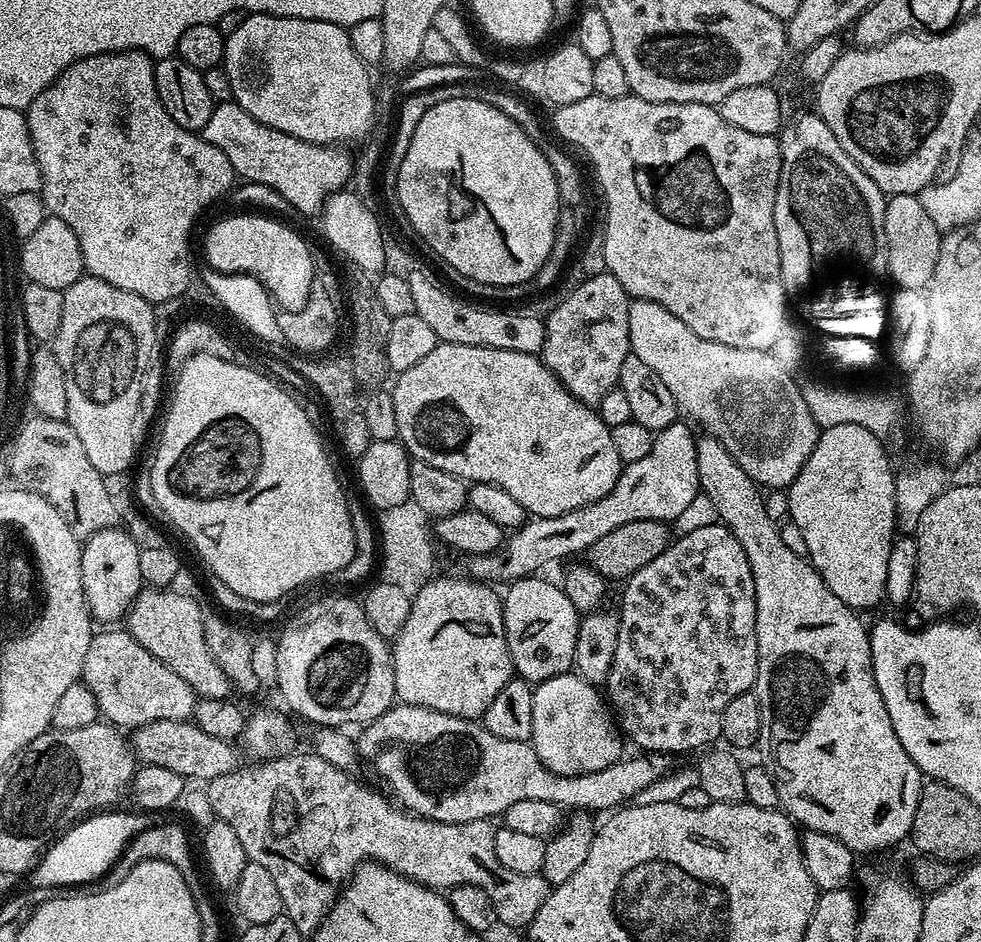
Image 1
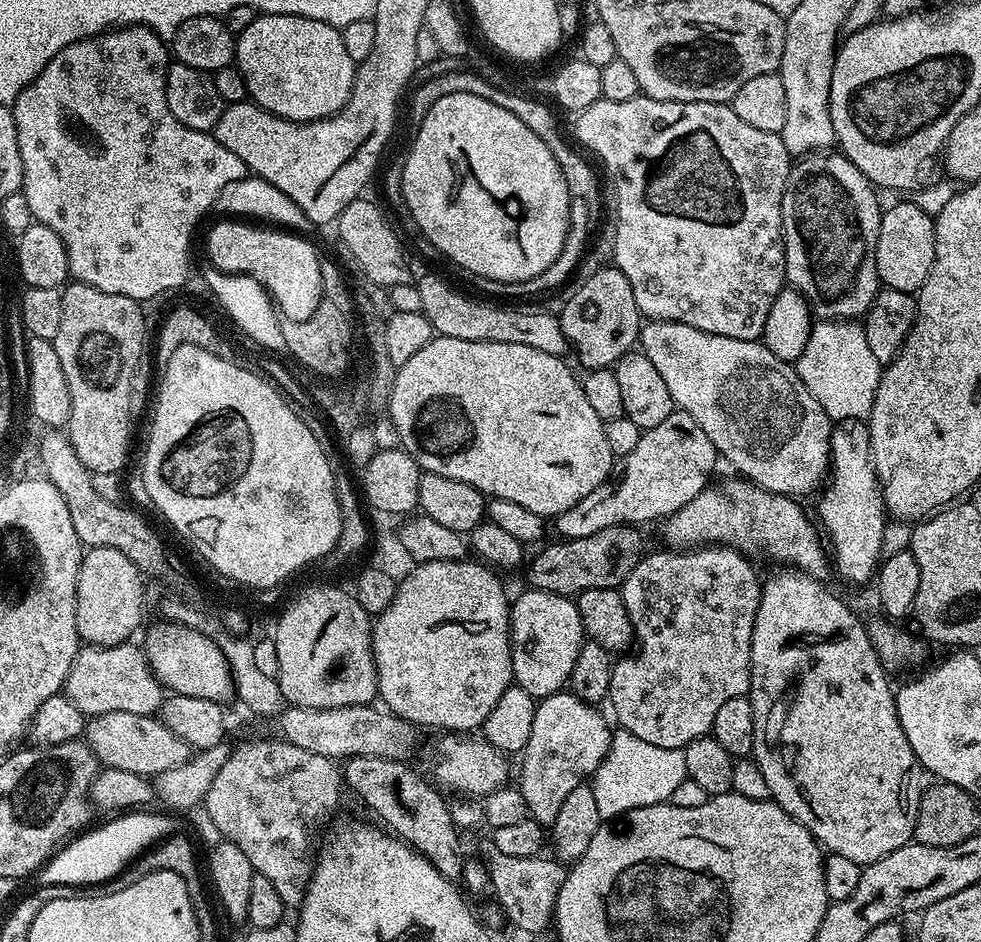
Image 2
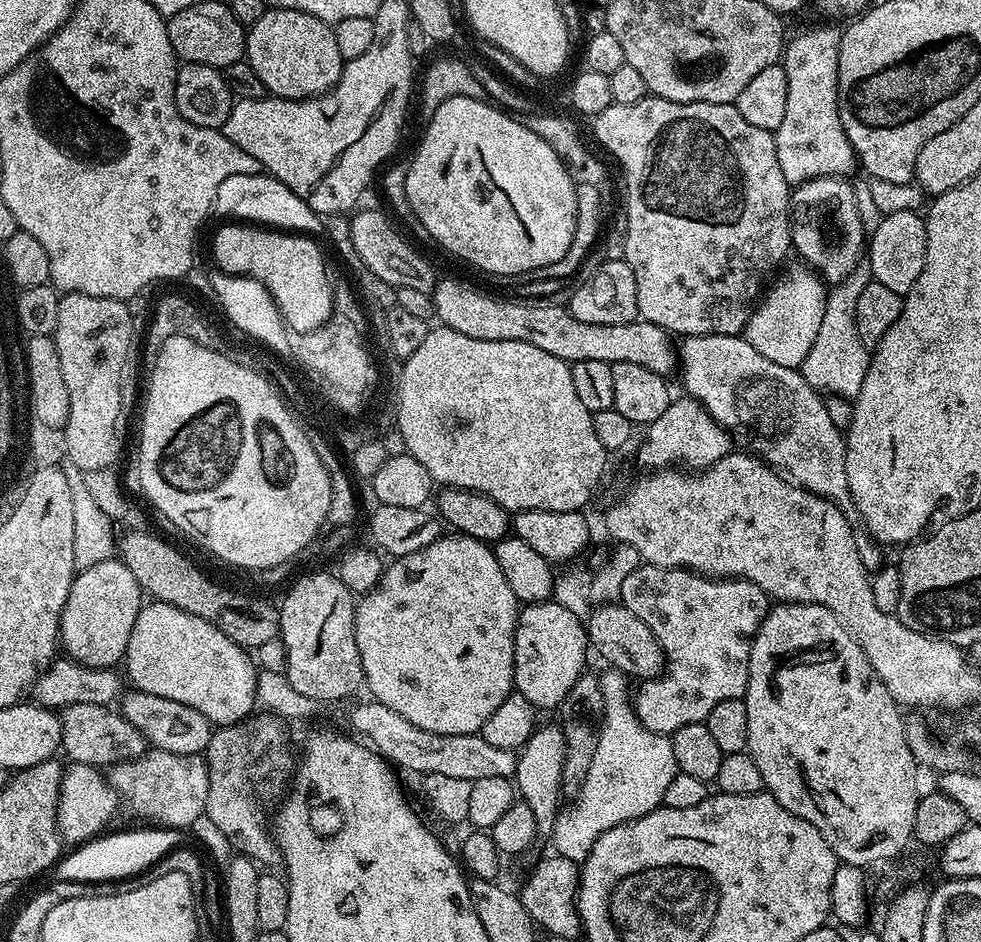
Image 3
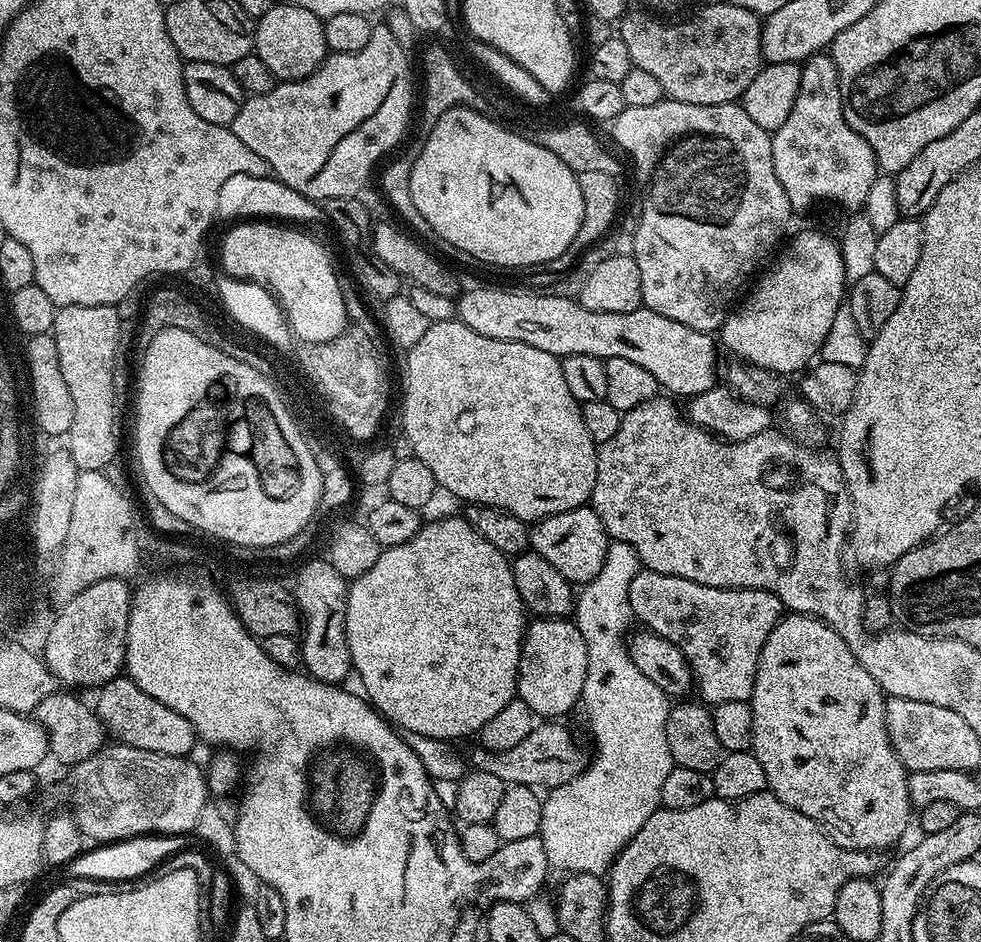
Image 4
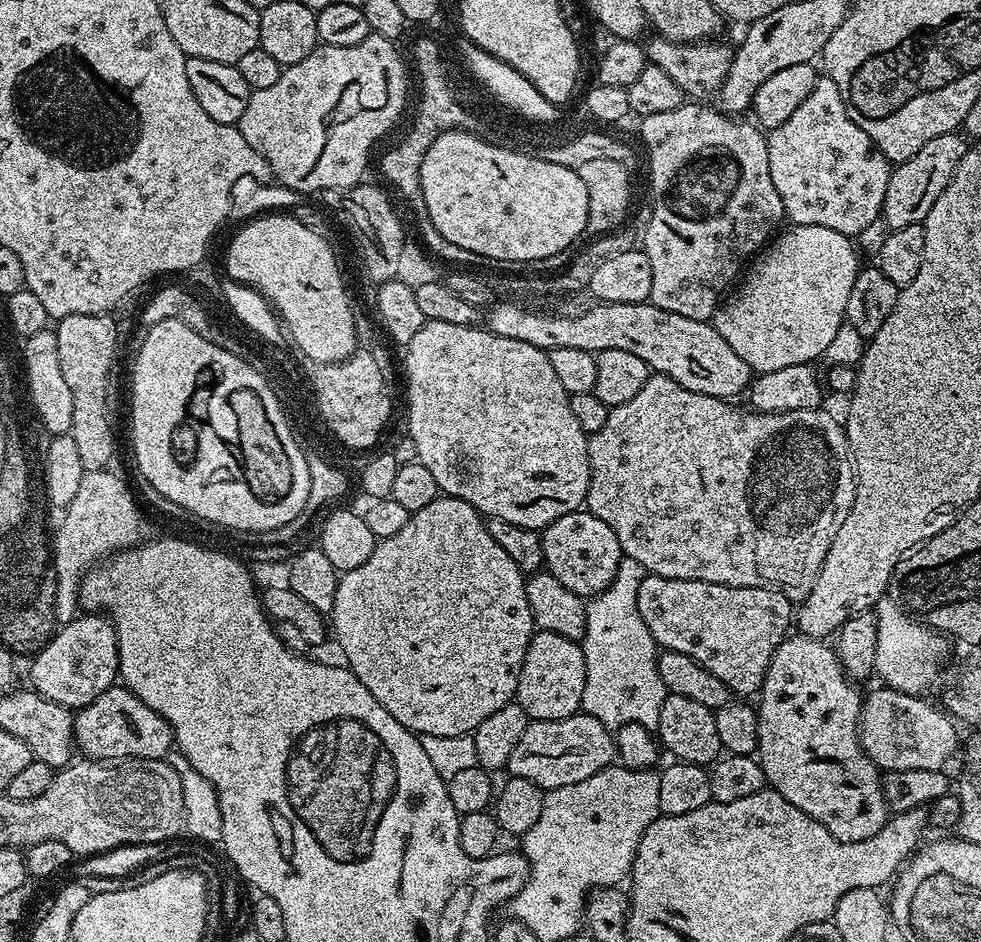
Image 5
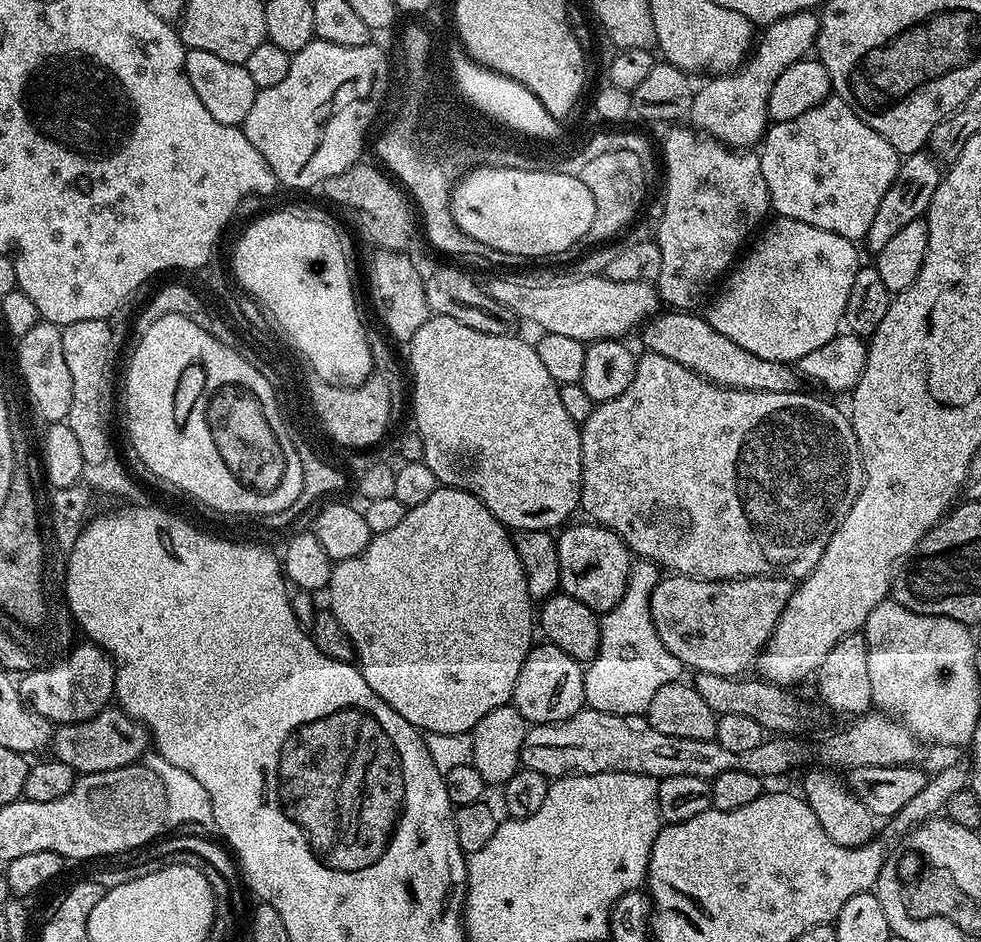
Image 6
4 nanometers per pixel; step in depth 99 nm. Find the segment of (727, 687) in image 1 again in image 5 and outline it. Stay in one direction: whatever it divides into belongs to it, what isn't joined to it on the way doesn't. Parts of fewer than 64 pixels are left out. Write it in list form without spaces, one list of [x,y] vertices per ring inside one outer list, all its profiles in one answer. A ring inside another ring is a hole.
[[[648,574],[642,584],[638,587],[638,614],[642,614],[642,622],[646,622],[646,626],[650,630],[650,634],[656,639],[657,645],[661,649],[669,652],[677,652],[678,654],[686,654],[690,658],[694,658],[694,662],[698,662],[706,670],[710,670],[710,674],[714,674],[714,678],[722,678],[722,682],[726,682],[726,686],[732,693],[742,695],[748,698],[748,695],[759,693],[760,687],[764,684],[764,675],[770,666],[770,662],[774,658],[774,654],[778,650],[778,646],[789,635],[790,629],[794,624],[794,604],[789,600],[788,596],[781,592],[778,588],[735,588],[734,586],[722,586],[721,584],[711,584],[710,582],[698,582],[697,580],[675,580],[674,578],[662,578],[661,576],[653,576]]]

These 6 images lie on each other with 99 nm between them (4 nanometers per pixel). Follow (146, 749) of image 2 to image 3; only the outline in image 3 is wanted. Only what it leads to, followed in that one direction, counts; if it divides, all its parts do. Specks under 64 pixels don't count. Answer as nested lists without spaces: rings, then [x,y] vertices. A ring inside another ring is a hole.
[[[75,704],[63,709],[59,717],[62,722],[62,752],[73,764],[93,764],[95,768],[103,769],[138,758],[146,751],[146,741],[140,731],[109,705]]]

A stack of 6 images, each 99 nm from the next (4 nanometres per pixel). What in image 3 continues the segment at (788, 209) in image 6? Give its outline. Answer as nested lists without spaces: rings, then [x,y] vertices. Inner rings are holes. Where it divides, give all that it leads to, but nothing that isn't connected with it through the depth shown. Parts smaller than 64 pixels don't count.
[[[824,22],[828,24],[816,24],[813,28],[804,28],[796,37],[789,39],[784,45],[784,54],[782,57],[782,66],[786,70],[786,115],[782,118],[782,126],[775,130],[776,149],[778,150],[778,166],[782,166],[782,174],[786,178],[789,186],[795,186],[823,176],[847,177],[848,171],[857,167],[856,152],[850,146],[850,138],[846,138],[846,130],[842,130],[842,118],[840,117],[840,95],[838,94],[838,54],[840,53],[840,34],[841,29],[835,28],[835,23]]]

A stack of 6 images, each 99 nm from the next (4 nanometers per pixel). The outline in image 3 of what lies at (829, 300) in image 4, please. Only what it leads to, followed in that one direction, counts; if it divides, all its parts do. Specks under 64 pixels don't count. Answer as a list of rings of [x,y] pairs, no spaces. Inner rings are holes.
[[[807,266],[799,267],[786,273],[772,289],[767,289],[742,333],[758,354],[770,358],[770,362],[778,362],[778,366],[794,369],[799,369],[806,354],[810,354],[810,346],[814,346],[828,301],[826,285],[819,275]]]

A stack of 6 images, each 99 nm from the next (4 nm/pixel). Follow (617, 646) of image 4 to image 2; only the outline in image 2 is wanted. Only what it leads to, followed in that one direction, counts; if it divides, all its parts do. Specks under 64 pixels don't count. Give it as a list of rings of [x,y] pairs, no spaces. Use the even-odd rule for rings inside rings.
[[[616,730],[611,733],[609,752],[590,783],[601,818],[619,818],[635,808],[671,801],[676,787],[687,779],[684,749],[654,746],[651,742],[642,742],[642,738],[634,738],[634,734]]]

